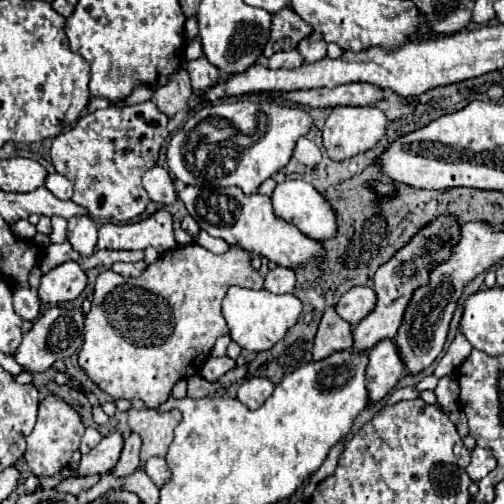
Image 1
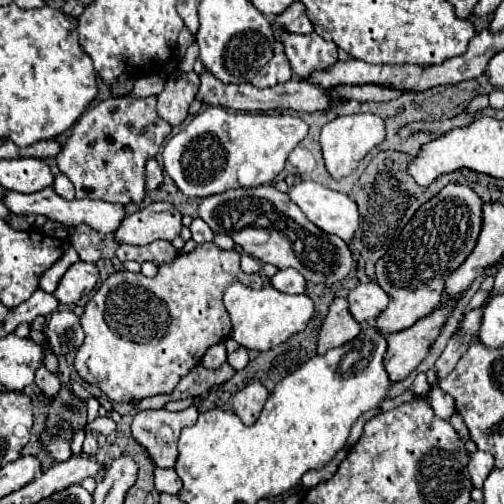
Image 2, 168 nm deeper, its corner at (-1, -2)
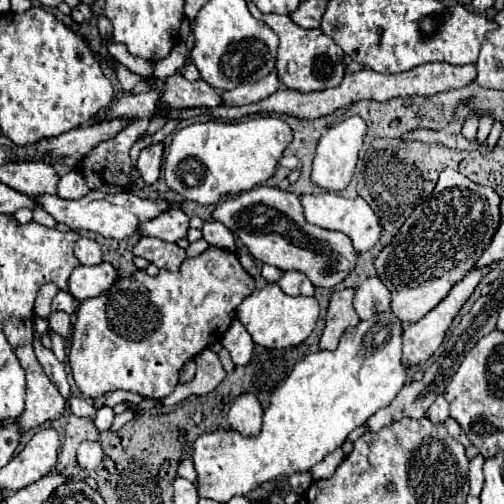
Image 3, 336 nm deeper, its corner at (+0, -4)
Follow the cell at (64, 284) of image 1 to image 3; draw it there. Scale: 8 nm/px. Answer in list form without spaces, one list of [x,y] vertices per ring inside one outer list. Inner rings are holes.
[[[100,263],[94,267],[86,267],[80,265],[74,269],[72,277],[70,277],[70,287],[68,291],[78,299],[90,299],[90,297],[98,297],[100,293],[104,293],[106,289],[110,289],[116,281],[118,281],[118,269],[110,263]]]

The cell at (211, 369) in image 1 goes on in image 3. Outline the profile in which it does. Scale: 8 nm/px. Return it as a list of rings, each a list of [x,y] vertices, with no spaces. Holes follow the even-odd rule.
[[[234,319],[232,325],[228,327],[228,331],[224,333],[222,345],[230,351],[230,357],[232,357],[234,365],[246,365],[252,359],[254,341],[238,319]]]

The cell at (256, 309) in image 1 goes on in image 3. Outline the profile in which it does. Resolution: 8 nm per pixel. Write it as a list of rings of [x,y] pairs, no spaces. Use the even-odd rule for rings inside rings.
[[[268,283],[260,291],[252,293],[238,305],[236,319],[246,327],[246,331],[252,335],[256,345],[268,347],[268,349],[284,349],[284,347],[296,347],[314,331],[318,321],[318,301],[314,297],[290,297],[282,293],[278,283]]]

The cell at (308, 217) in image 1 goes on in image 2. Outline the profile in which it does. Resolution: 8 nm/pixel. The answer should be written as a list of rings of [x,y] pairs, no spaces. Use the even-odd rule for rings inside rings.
[[[301,181],[289,187],[289,197],[321,231],[337,235],[345,243],[353,239],[359,227],[359,211],[347,195],[315,181]]]

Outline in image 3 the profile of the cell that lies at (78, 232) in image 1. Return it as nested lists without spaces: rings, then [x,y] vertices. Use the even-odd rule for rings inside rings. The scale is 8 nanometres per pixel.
[[[80,237],[80,241],[74,247],[74,253],[82,265],[100,265],[102,263],[102,249],[94,239]]]

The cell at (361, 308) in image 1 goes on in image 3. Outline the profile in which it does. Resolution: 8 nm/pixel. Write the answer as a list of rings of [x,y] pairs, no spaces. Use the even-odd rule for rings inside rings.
[[[378,277],[366,279],[354,295],[354,309],[360,319],[370,319],[374,313],[382,313],[390,307],[390,291]]]

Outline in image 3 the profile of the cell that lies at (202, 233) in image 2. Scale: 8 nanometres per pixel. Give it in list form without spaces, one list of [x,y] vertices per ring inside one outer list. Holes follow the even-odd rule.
[[[208,221],[202,227],[202,233],[204,233],[204,239],[210,245],[234,253],[234,249],[236,249],[236,245],[234,245],[234,233],[224,223],[220,223],[220,221]]]

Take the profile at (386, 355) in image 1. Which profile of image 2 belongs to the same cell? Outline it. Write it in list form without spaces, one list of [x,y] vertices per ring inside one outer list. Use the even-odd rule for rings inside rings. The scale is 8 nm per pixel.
[[[447,299],[431,315],[419,319],[409,329],[387,335],[387,351],[383,357],[383,365],[393,383],[403,381],[425,359],[427,349],[441,333],[445,317],[451,313],[453,305],[455,301]]]

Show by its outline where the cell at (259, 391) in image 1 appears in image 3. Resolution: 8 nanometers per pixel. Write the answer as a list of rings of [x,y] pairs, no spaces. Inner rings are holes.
[[[242,395],[228,411],[228,421],[234,431],[244,437],[254,437],[262,427],[262,407],[254,395]]]

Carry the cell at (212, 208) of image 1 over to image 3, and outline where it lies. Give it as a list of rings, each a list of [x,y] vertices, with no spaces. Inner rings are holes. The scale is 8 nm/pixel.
[[[260,185],[244,191],[234,199],[220,203],[212,217],[232,229],[254,259],[282,271],[302,271],[316,287],[334,287],[342,283],[356,265],[358,253],[354,251],[350,237],[340,231],[310,225],[304,219],[300,197],[278,187]]]

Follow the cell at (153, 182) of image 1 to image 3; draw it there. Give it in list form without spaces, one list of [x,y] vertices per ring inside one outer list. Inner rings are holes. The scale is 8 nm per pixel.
[[[154,143],[150,147],[144,147],[140,151],[138,157],[138,171],[144,179],[146,185],[156,183],[158,175],[160,175],[160,165],[162,165],[162,151],[164,151],[164,143]]]

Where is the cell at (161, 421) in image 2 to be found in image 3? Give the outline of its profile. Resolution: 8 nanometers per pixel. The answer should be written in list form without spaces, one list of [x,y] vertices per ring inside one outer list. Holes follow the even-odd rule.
[[[188,459],[182,461],[182,465],[178,467],[178,475],[184,477],[184,479],[188,479],[188,481],[192,481],[192,483],[198,483],[198,473],[196,473],[192,461],[188,461]]]

